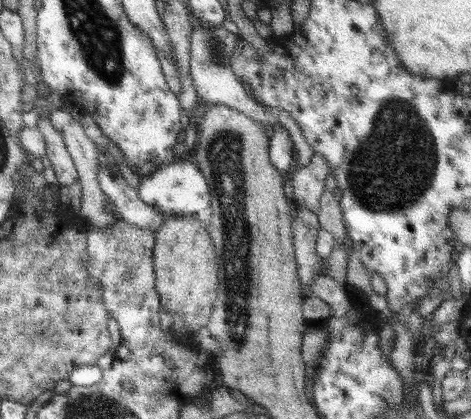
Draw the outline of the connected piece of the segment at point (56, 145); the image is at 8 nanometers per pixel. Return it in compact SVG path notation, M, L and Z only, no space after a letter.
M41 118L35 125L43 135L46 146L45 162L50 165L57 176L58 185L71 185L79 179L79 173L75 169L72 157L67 151L63 137L57 128L51 126L49 118Z

